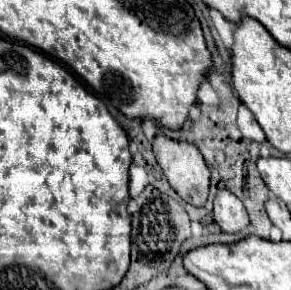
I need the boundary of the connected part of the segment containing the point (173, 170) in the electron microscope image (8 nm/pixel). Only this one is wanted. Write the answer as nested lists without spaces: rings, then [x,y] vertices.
[[[157,134],[153,140],[153,152],[155,152],[155,158],[157,158],[159,166],[163,168],[169,184],[175,188],[175,192],[185,202],[191,202],[193,206],[203,206],[207,200],[207,194],[209,194],[209,168],[205,164],[205,158],[199,154],[197,146],[191,142],[177,142],[163,134]]]

